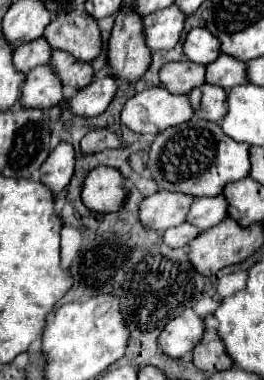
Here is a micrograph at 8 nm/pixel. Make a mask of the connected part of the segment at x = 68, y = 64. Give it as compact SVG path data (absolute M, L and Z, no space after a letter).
M55 49L53 57L51 57L51 65L55 67L55 71L57 71L59 79L63 81L63 85L73 87L77 91L85 89L93 81L93 67L91 67L91 63L79 61L67 51Z

